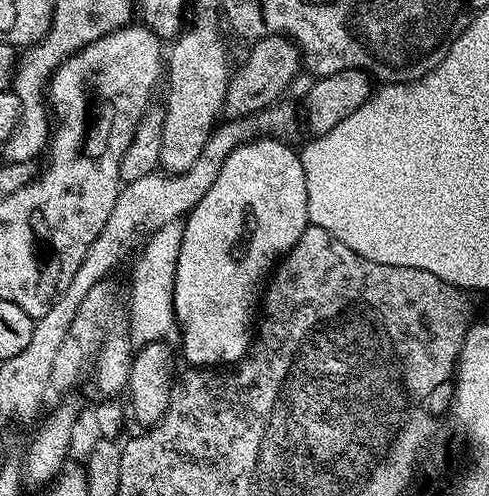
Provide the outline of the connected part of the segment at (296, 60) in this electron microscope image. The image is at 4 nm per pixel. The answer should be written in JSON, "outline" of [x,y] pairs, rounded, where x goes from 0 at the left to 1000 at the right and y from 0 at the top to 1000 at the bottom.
{"outline":[[[548,71],[524,81],[503,115],[501,127],[474,137],[460,190],[458,230],[470,240],[489,240],[564,210],[591,165],[620,135],[616,103],[599,93],[599,81],[583,71]]]}

